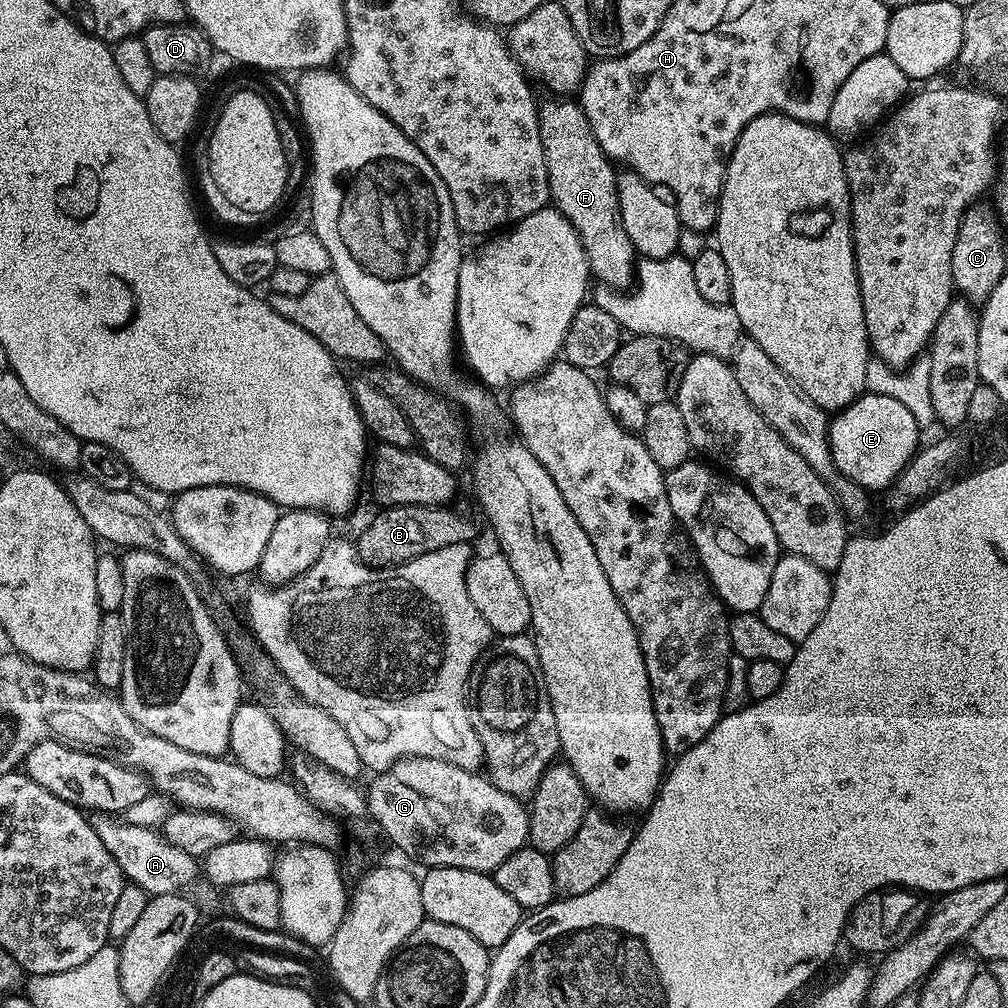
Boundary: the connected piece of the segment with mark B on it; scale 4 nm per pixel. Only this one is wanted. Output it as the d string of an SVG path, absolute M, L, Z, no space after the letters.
M407 504L393 508L381 507L380 513L360 532L360 538L355 539L356 553L365 564L374 568L386 568L393 564L404 564L408 560L418 558L422 554L430 554L430 550L442 550L442 546L473 543L476 536L476 520L464 512L451 512L448 506L434 504Z

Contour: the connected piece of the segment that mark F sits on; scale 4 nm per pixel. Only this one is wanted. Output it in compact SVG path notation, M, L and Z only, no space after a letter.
M548 98L539 105L538 134L542 138L542 150L546 158L546 174L548 175L548 194L551 203L559 210L560 215L568 219L574 226L576 239L582 242L586 250L586 268L600 279L605 288L628 290L633 287L638 267L638 253L626 234L626 226L622 226L620 199L618 198L618 175L613 161L602 150L602 146L594 138L590 130L590 122L586 122L586 114L579 103L572 98Z

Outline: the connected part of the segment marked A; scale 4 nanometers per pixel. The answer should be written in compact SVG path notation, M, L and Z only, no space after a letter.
M93 813L89 820L106 850L119 864L125 879L153 896L179 895L200 876L197 859L169 842L157 829L134 826L105 813Z

